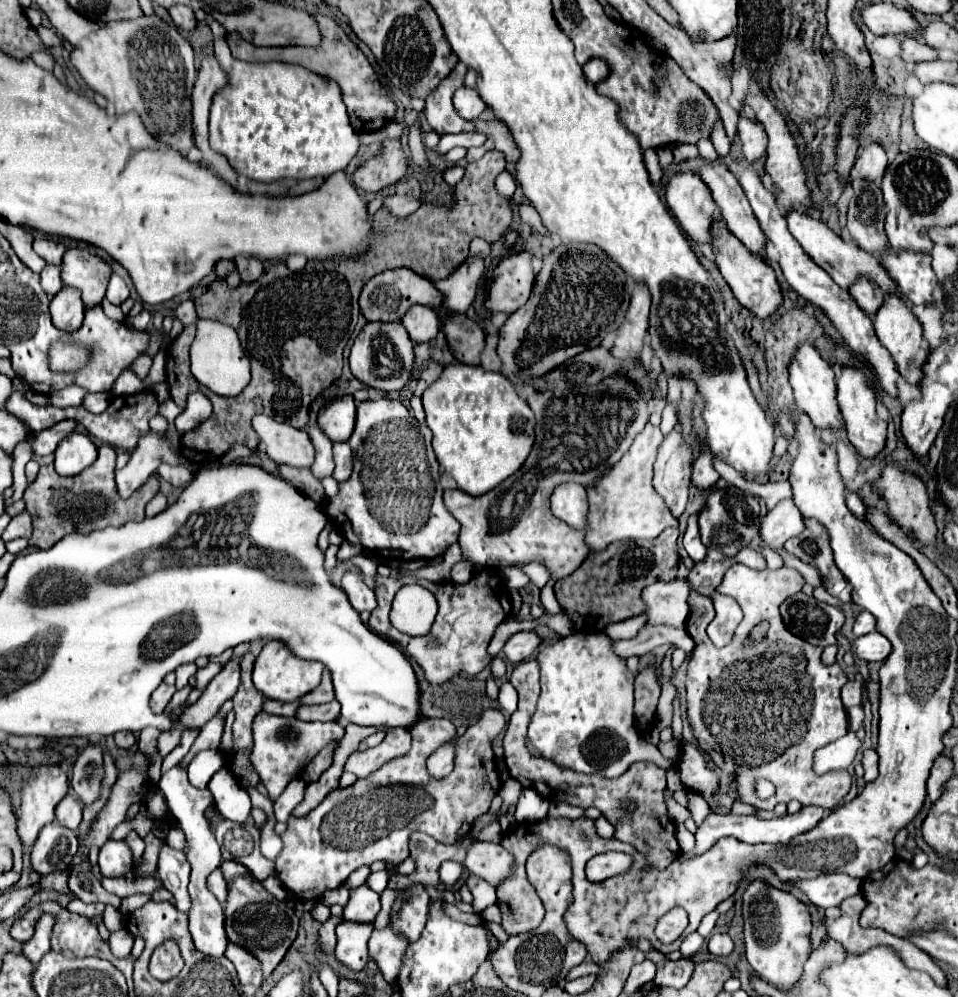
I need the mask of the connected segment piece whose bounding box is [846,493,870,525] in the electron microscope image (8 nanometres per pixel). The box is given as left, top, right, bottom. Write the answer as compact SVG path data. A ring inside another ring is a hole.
M848 493L848 495L846 495L846 505L848 505L848 509L850 509L856 517L860 517L860 521L864 521L866 525L870 525L868 519L866 519L866 505L862 503L862 499L860 499L856 493Z

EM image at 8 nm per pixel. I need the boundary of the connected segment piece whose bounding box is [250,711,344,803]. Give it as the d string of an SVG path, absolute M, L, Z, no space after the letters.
M260 711L254 717L254 747L250 751L250 761L260 775L270 801L274 803L284 787L294 779L294 771L302 763L308 763L322 747L328 745L330 739L340 741L344 737L344 725L338 721L328 723L306 723L296 717L278 717Z

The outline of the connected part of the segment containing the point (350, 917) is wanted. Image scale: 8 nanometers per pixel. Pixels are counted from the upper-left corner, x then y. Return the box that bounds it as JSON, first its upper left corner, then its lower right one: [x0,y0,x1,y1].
[344,883,380,921]

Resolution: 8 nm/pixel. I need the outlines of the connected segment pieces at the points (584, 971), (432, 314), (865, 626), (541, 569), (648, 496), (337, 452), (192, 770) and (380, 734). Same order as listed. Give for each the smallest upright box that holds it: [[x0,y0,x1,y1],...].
[[566,961,600,981],[402,305,440,343],[854,611,876,637],[516,563,550,587],[586,423,678,551],[334,443,352,481],[188,751,224,789],[358,729,386,751]]

